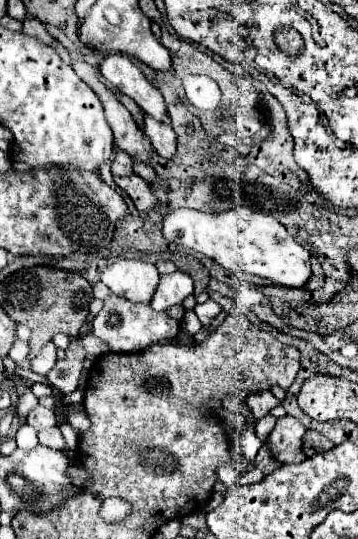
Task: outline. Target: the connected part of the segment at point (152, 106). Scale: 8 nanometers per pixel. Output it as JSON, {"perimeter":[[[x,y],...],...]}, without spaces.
{"perimeter":[[[110,54],[100,64],[100,70],[114,88],[130,96],[146,114],[154,120],[164,120],[166,104],[160,90],[146,80],[142,70],[128,56]]]}

